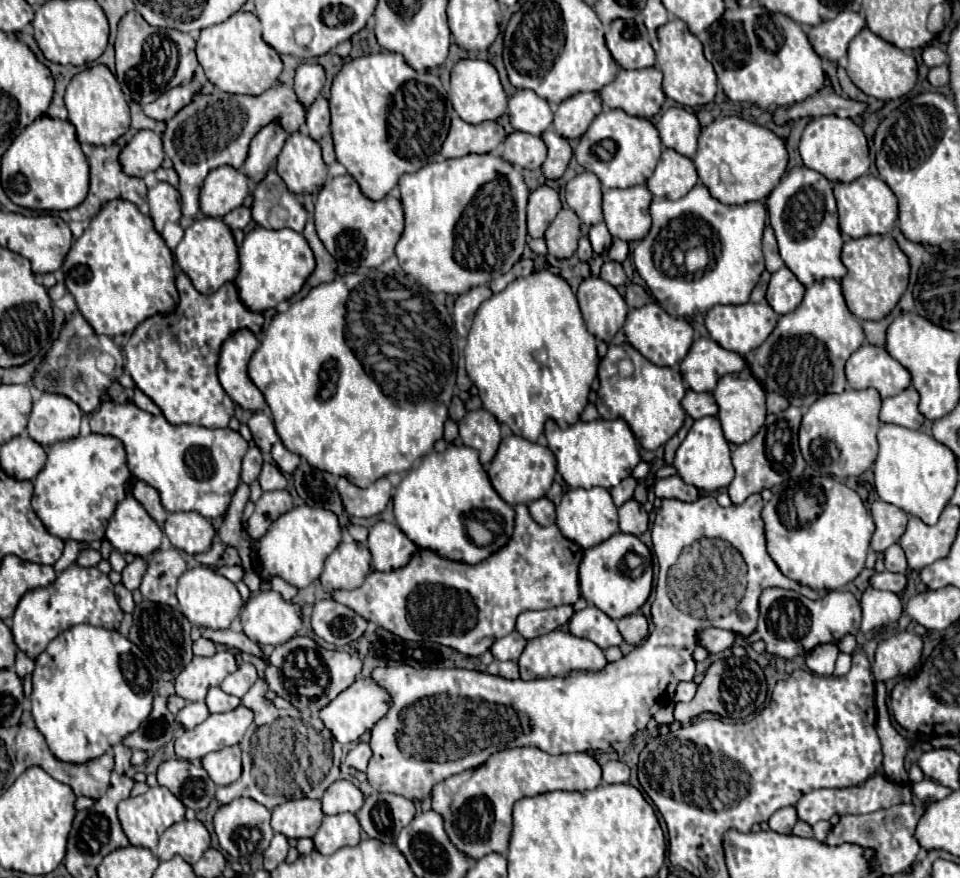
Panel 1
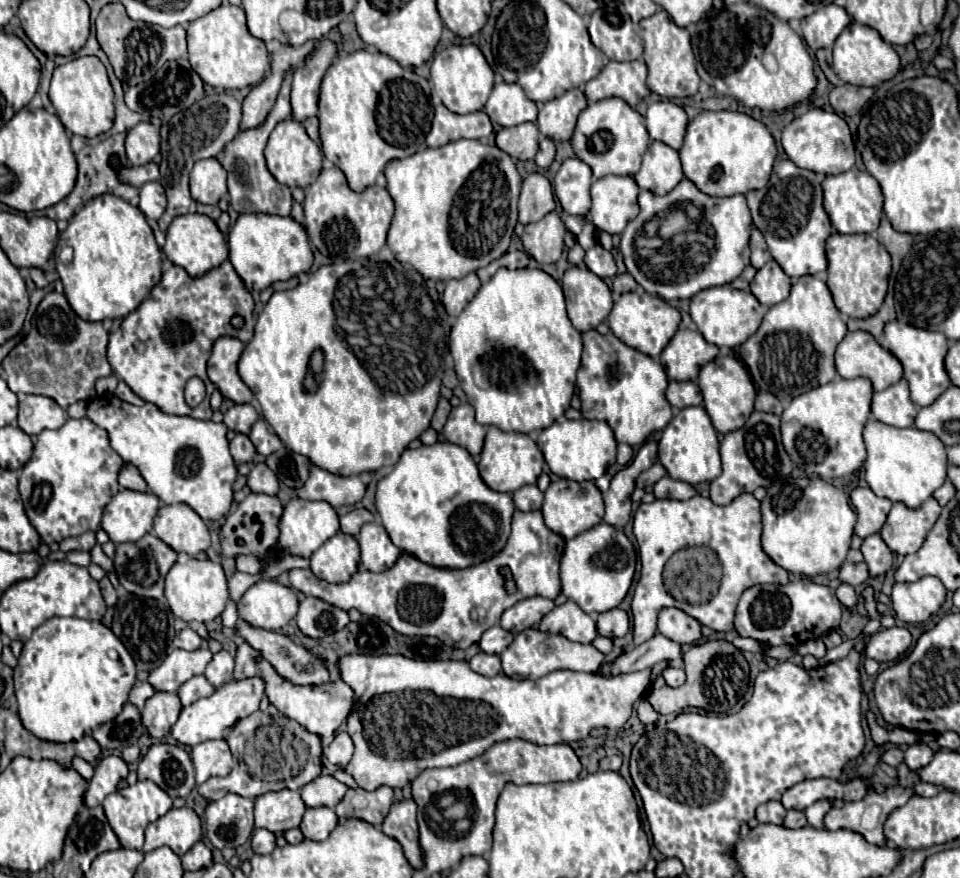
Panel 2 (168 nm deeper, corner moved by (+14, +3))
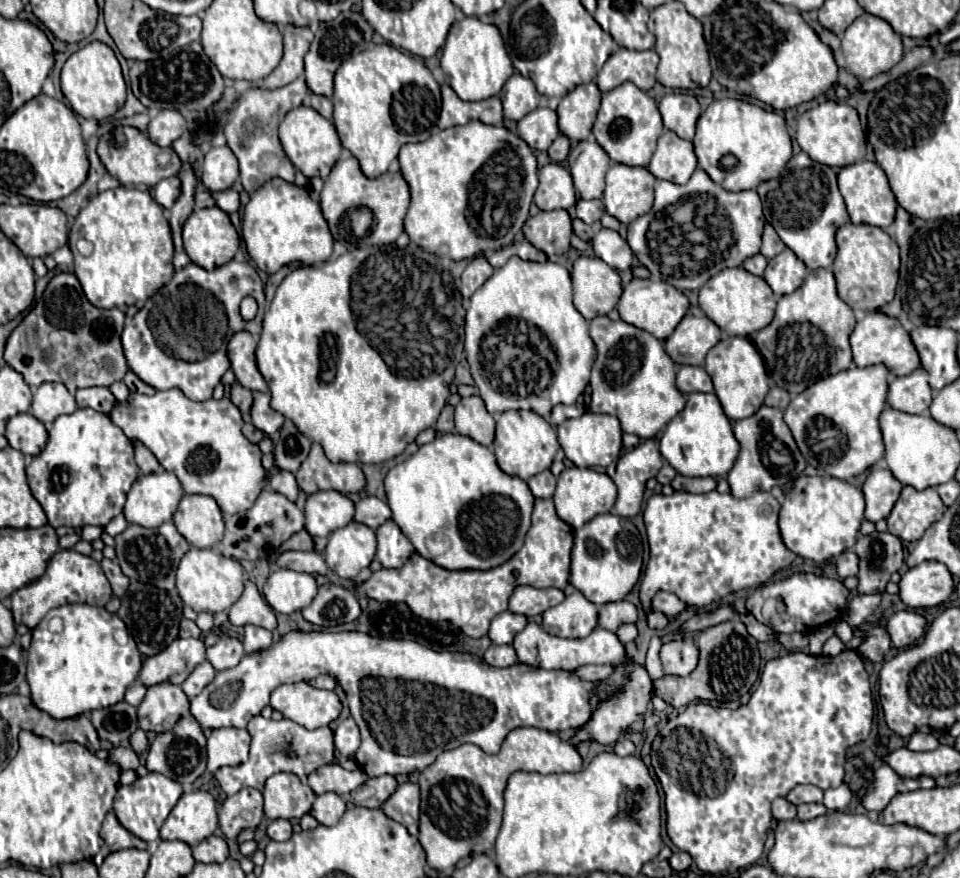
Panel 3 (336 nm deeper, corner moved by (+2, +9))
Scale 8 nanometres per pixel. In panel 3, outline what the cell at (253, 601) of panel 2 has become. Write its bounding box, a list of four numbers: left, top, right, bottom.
[263,568,317,614]

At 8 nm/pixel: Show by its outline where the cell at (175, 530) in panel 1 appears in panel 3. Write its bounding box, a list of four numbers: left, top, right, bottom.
[175,494,225,548]

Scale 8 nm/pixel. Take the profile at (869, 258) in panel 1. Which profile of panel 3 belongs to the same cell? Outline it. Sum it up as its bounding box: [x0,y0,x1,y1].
[833,224,899,310]

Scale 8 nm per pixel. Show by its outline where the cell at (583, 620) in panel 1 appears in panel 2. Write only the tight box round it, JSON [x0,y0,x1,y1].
[539,600,597,644]

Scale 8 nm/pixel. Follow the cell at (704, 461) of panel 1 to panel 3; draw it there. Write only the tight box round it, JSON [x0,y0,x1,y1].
[661,392,739,476]

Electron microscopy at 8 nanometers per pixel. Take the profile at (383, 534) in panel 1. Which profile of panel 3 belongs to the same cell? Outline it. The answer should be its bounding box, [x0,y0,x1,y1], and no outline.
[377,520,413,568]

